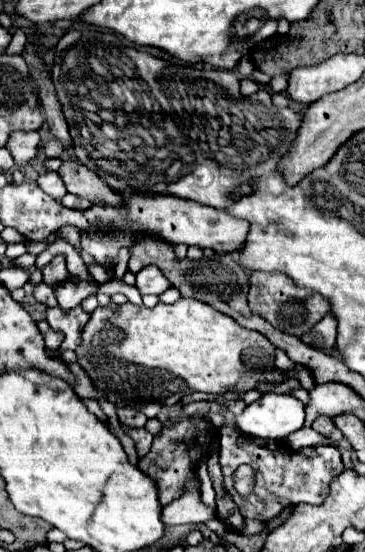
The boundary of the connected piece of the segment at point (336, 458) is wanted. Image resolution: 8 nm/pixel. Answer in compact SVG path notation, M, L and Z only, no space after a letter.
M227 428L227 432L221 432L219 440L221 440L221 462L243 460L249 466L255 466L255 476L257 476L255 496L243 498L235 490L231 490L229 494L245 518L257 518L261 522L269 522L271 518L275 518L283 510L283 502L285 504L301 504L301 502L321 504L325 496L329 494L331 482L335 480L335 476L339 476L345 470L339 450L331 446L317 446L317 456L307 458L299 452L267 450L263 448L265 446L263 440L255 440L255 438L243 440L243 436L239 436L239 432L231 432L231 428Z

